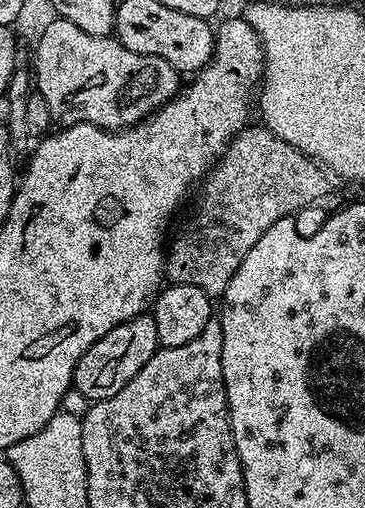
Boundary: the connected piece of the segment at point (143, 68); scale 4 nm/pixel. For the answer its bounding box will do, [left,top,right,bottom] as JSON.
[32,19,180,131]

